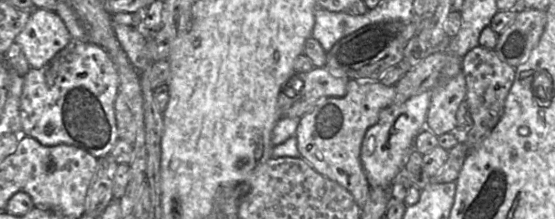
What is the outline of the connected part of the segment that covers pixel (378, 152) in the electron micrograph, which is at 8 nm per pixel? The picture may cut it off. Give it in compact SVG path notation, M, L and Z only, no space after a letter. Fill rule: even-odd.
M431 91L413 96L402 104L383 109L379 120L370 127L361 146L361 163L370 187L390 188L395 177L404 169L417 135L427 129L427 115L431 104Z

